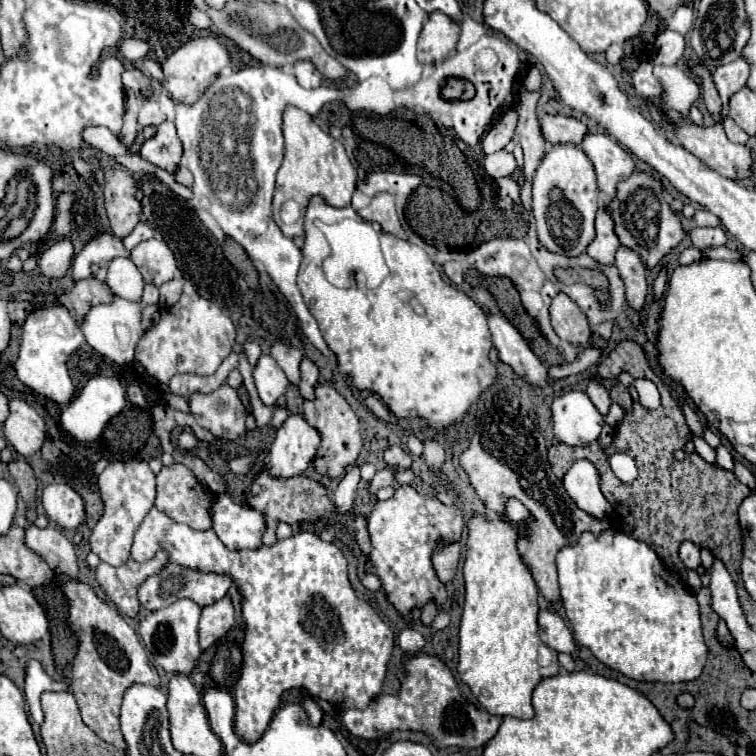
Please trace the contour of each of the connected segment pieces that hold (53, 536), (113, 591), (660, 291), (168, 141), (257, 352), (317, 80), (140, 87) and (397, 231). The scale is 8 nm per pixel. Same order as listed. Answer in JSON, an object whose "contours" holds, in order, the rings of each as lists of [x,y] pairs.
{"contours":[[[[35,524],[27,528],[25,544],[39,556],[43,556],[51,568],[61,570],[63,574],[77,578],[79,566],[77,566],[77,554],[73,550],[73,544],[57,530],[57,528],[37,528]]],[[[157,550],[157,554],[147,562],[135,562],[133,558],[121,566],[109,566],[101,562],[97,566],[97,582],[123,616],[135,618],[141,608],[137,600],[137,586],[147,576],[163,570],[167,564],[169,556],[165,550]]],[[[664,265],[653,283],[654,297],[661,300],[664,296],[667,285],[667,265]]],[[[165,120],[163,124],[159,124],[157,134],[151,140],[143,142],[141,156],[171,174],[179,168],[179,160],[183,156],[183,144],[171,120]]],[[[245,342],[245,344],[241,346],[241,350],[243,350],[243,354],[247,356],[249,364],[255,366],[257,360],[259,360],[259,356],[261,356],[261,348],[259,348],[255,342]]],[[[303,60],[303,62],[295,64],[295,76],[297,76],[297,82],[303,88],[319,88],[321,82],[323,82],[321,72],[309,60]]],[[[127,68],[123,72],[123,84],[125,84],[125,88],[131,88],[135,92],[141,92],[143,96],[147,96],[149,90],[151,90],[149,88],[149,80],[145,78],[145,74],[139,72],[139,70],[135,70],[135,68]]],[[[387,192],[383,196],[375,196],[367,208],[359,210],[359,216],[367,222],[377,222],[383,228],[383,232],[405,238],[405,232],[395,214],[395,202],[391,200],[391,196],[387,196]]]]}

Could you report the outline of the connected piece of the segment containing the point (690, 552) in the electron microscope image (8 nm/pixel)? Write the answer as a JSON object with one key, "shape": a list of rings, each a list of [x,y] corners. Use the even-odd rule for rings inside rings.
{"shape":[[[689,540],[681,544],[679,558],[681,558],[681,562],[685,564],[687,570],[697,570],[697,566],[701,564],[701,560],[699,560],[699,548],[693,542],[689,542]]]}

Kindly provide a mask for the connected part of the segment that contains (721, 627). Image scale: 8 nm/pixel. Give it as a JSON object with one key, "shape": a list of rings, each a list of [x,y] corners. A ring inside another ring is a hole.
{"shape":[[[723,620],[717,624],[717,638],[719,638],[719,642],[723,646],[729,646],[729,648],[735,646],[735,640],[733,640],[733,636],[731,636],[731,632],[729,632],[729,628],[727,628],[727,624]]]}

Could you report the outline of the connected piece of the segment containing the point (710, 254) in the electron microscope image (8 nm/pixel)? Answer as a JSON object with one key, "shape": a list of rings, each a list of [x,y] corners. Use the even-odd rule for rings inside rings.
{"shape":[[[719,246],[719,248],[711,248],[707,252],[703,252],[703,258],[721,258],[721,260],[739,260],[741,254],[735,252],[735,250],[729,250],[725,246]]]}

